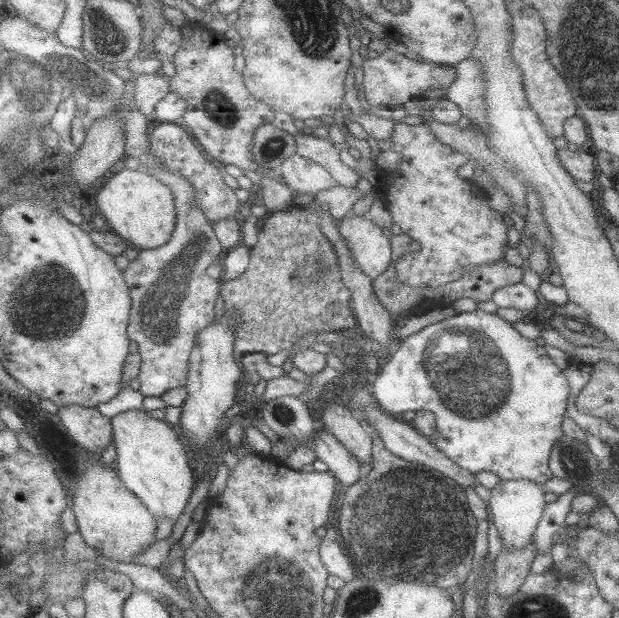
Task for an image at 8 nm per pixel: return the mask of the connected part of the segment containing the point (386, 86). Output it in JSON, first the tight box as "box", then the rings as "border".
{"box":[363,46,455,111],"border":[[[392,46],[363,62],[365,97],[371,105],[377,104],[394,111],[395,108],[406,106],[412,98],[420,101],[427,89],[443,89],[455,79],[453,66],[444,66],[431,62],[411,60],[403,54],[393,52]]]}

